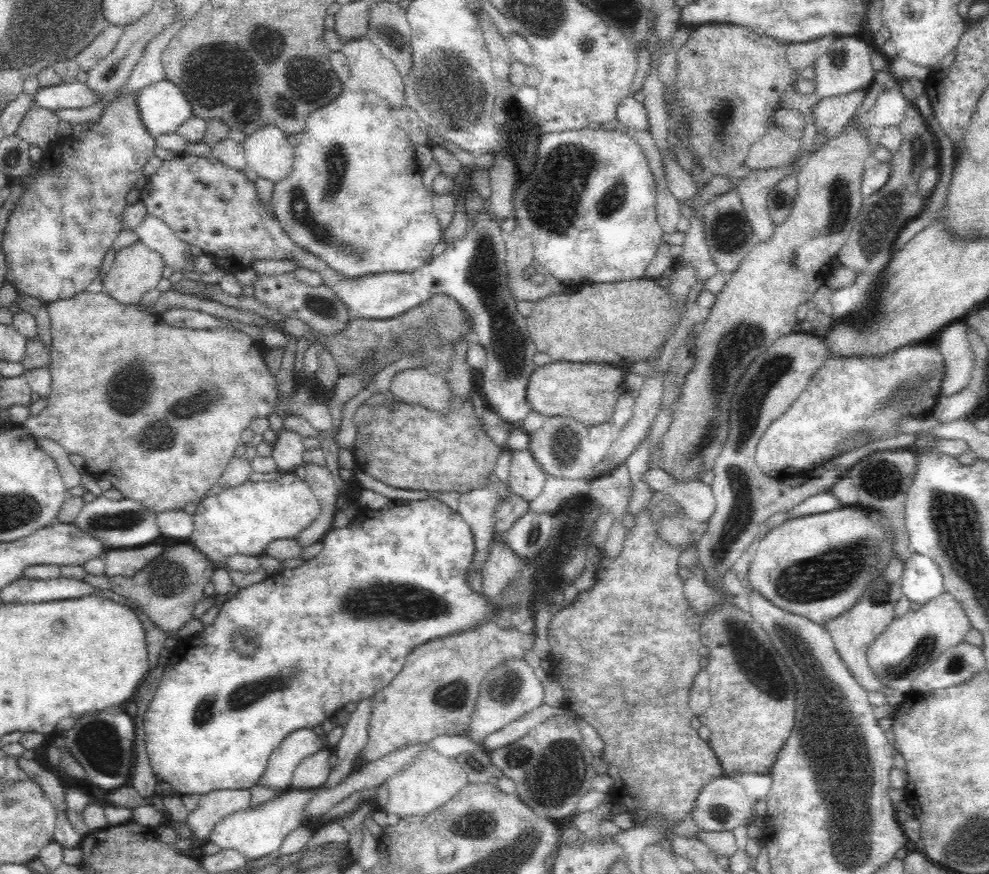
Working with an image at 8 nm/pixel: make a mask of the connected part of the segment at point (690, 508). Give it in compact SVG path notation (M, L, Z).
M652 469L642 479L654 491L662 492L678 504L689 523L707 522L716 510L716 500L710 485L701 480L676 480L663 469Z

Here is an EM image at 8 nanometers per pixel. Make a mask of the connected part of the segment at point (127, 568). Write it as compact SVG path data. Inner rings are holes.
M148 543L147 545L129 549L106 550L104 552L104 575L108 578L114 576L119 576L120 578L131 578L136 572L146 570L148 564L166 549L166 546Z

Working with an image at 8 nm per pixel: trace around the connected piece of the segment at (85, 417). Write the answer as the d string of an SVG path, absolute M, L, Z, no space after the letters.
M88 289L75 294L72 298L55 300L47 303L47 307L50 317L51 347L46 347L40 339L27 341L26 356L21 363L25 370L48 367L52 377L51 391L46 398L45 408L38 415L30 415L22 424L24 429L28 429L28 433L32 434L32 437L36 440L38 438L43 440L48 438L62 446L62 449L66 450L68 454L82 456L86 461L86 472L92 477L98 480L105 476L116 487L116 490L122 493L122 496L140 502L155 513L183 509L188 504L198 503L205 499L208 491L218 482L218 478L235 458L234 451L241 444L242 432L250 427L252 420L258 417L267 417L274 409L283 412L284 416L291 414L303 416L317 431L328 432L333 429L332 416L328 407L322 401L321 396L308 386L302 386L297 382L289 397L283 403L277 404L278 389L276 388L275 376L268 371L266 363L264 363L264 356L260 356L260 353L264 350L264 344L260 340L252 339L240 330L228 328L220 328L220 330L217 328L208 330L172 328L159 316L154 316L152 313L146 314L146 311L142 311L138 304L122 304L100 289Z

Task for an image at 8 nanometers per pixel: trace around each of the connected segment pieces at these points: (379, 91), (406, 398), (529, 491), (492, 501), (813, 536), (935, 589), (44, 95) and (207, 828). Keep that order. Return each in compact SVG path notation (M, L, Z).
M367 36L345 42L340 51L346 56L350 65L351 86L358 90L374 92L392 109L406 106L403 76L398 72L396 65L386 58Z
M411 368L397 372L391 380L389 390L391 397L398 398L406 404L419 404L434 412L448 412L448 400L451 389L442 374L434 374L426 368Z
M530 450L514 451L509 467L509 488L526 501L541 496L546 473L540 469Z
M493 485L462 493L458 513L469 524L474 535L475 549L470 571L484 567L490 554L490 544L496 539L494 534L494 510L501 502L500 492Z
M842 506L832 512L787 518L759 541L751 559L747 588L760 592L760 595L778 608L823 625L828 620L848 612L868 588L868 584L884 573L894 554L893 538L891 526L878 514L862 507L858 510Z
M912 552L901 580L903 595L919 607L944 592L940 568L929 556Z
M74 81L71 84L60 84L59 86L46 86L40 88L33 95L34 104L48 110L79 109L89 107L92 104L98 104L105 98L102 95L96 95L88 85L80 84Z
M250 789L213 790L200 795L197 807L187 815L187 823L193 836L208 838L212 829L231 812L250 806Z

